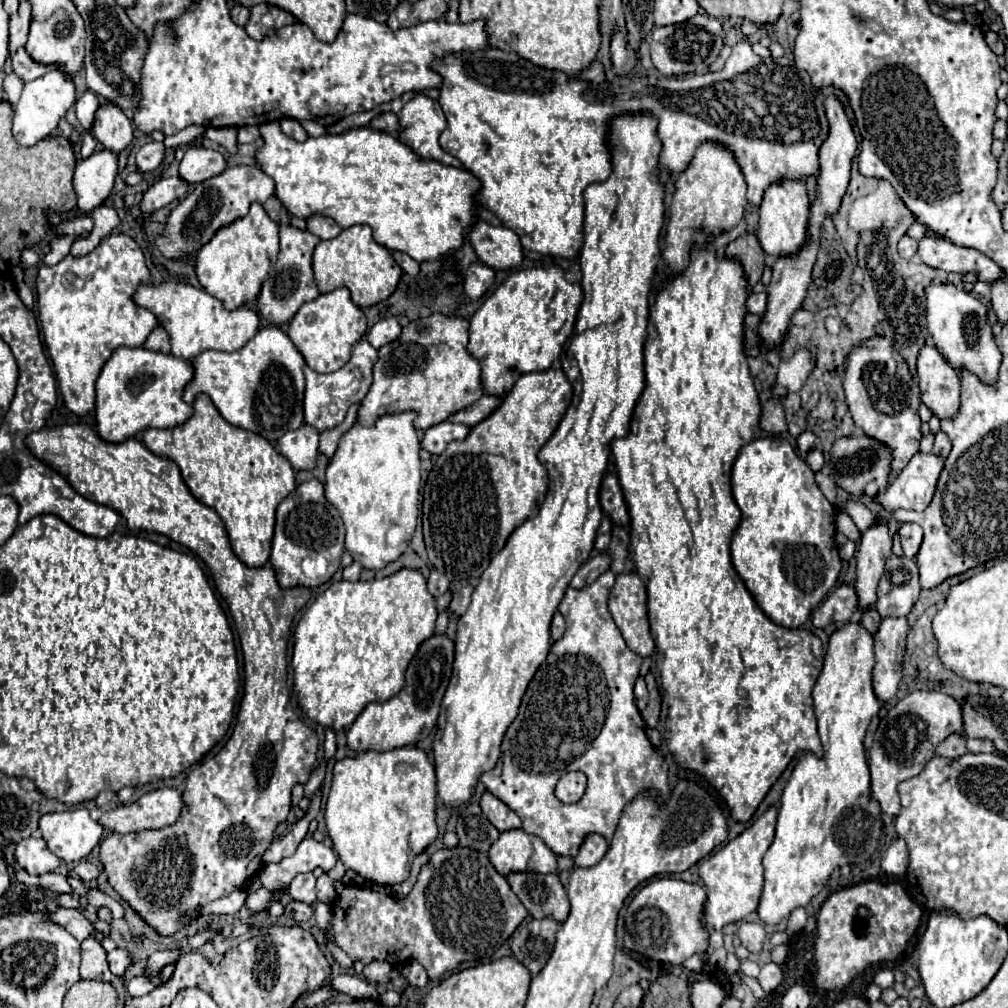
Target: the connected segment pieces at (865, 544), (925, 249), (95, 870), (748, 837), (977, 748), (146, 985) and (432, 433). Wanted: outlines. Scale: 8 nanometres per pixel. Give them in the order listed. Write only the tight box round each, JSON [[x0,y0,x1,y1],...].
[[856,519,892,609],[918,237,1004,281],[74,861,100,883],[700,809,776,931],[968,739,996,753],[128,973,162,995],[420,421,470,455]]

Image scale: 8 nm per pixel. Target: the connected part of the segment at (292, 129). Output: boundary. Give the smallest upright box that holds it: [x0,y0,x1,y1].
[280,119,308,141]

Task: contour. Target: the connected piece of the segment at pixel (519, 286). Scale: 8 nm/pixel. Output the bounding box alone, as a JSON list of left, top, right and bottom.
[468,267,584,395]

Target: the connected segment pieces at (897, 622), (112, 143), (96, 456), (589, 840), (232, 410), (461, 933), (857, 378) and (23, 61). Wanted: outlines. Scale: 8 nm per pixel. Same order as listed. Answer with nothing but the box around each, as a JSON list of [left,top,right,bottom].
[[874,617,908,703],[92,103,134,157],[28,425,318,935],[574,833,608,867],[182,325,306,441],[330,847,528,979],[842,335,922,473],[10,47,56,83]]

